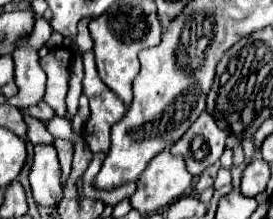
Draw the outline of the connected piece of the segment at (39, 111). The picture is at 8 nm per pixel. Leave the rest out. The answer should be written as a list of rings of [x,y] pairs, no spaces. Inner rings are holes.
[[[47,103],[35,105],[35,107],[31,107],[31,109],[21,109],[21,113],[29,113],[29,115],[37,117],[37,119],[39,119],[39,121],[43,121],[43,123],[47,123],[49,119],[53,119],[53,117],[55,117],[55,111],[53,111]]]

